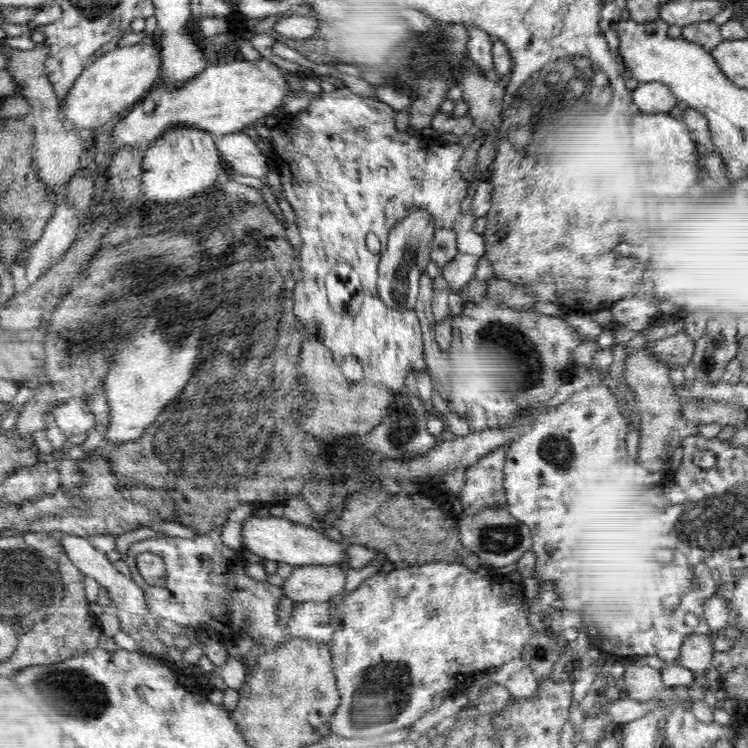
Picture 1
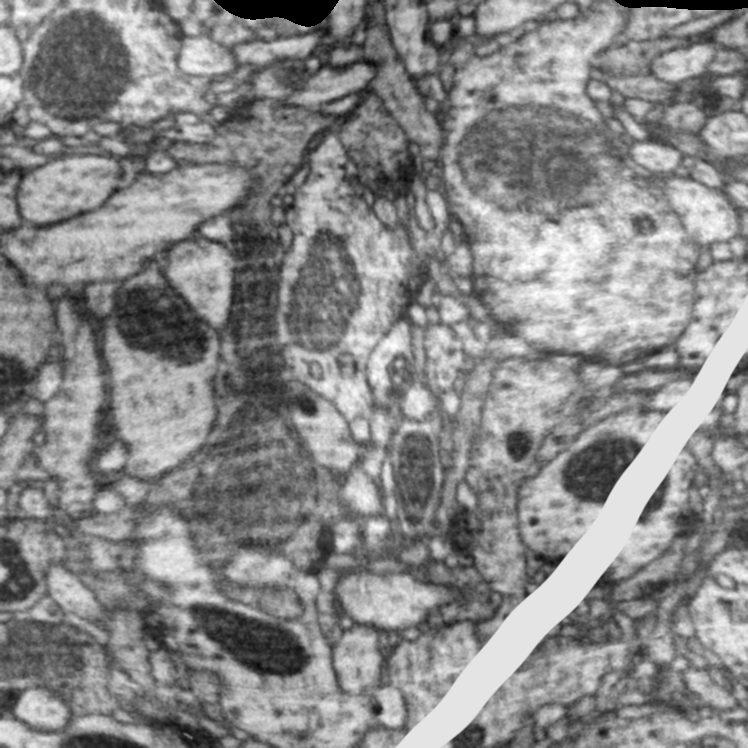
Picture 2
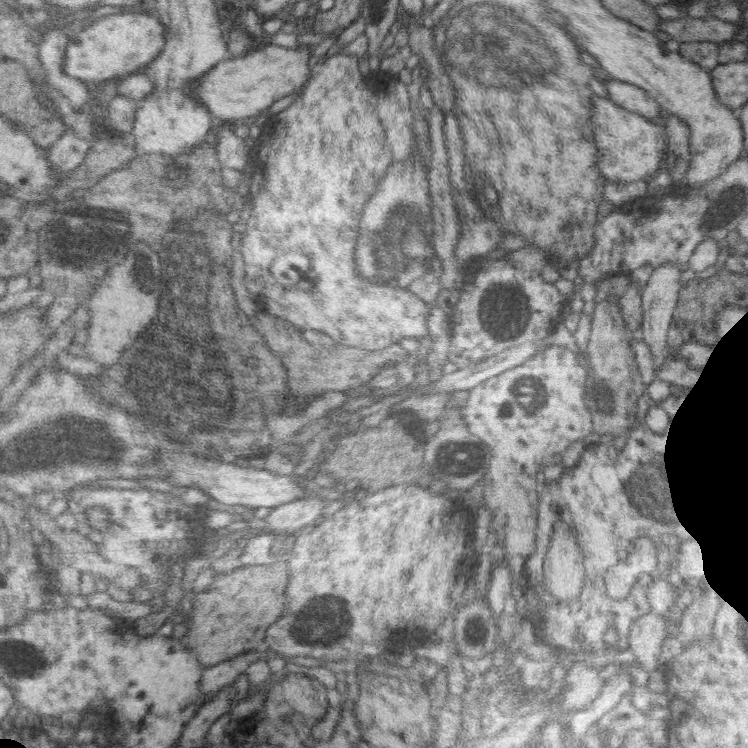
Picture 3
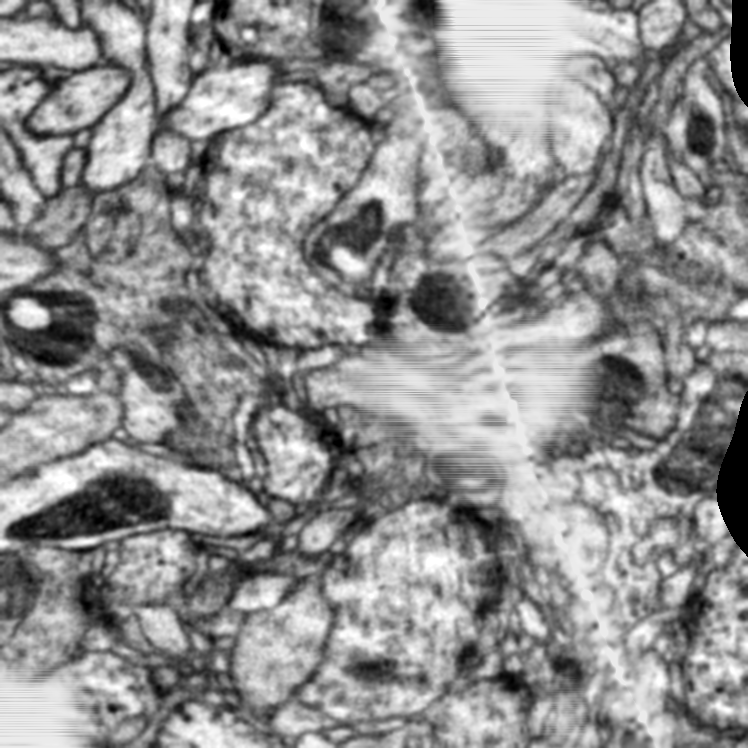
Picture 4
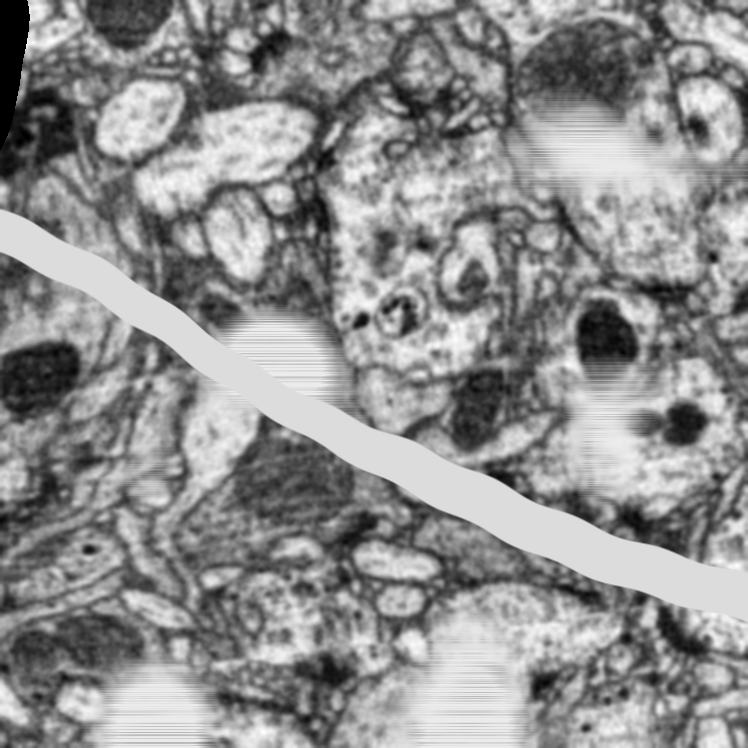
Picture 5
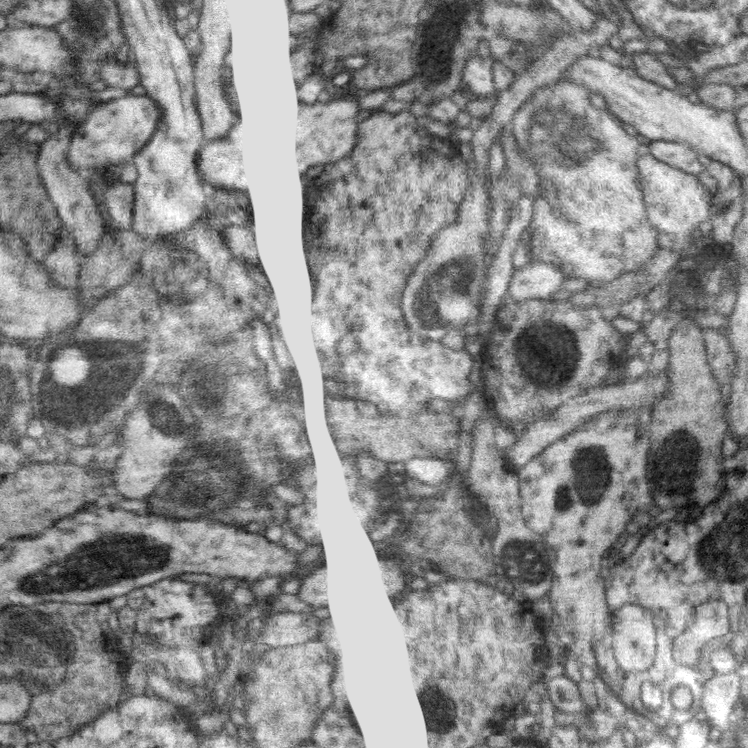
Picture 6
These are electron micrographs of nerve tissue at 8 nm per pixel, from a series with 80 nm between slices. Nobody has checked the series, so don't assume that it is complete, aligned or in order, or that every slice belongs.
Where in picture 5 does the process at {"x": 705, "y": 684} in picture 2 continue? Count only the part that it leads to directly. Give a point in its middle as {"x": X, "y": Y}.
{"x": 715, "y": 678}

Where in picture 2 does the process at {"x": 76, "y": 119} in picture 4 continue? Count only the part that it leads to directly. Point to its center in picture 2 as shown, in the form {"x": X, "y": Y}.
{"x": 65, "y": 189}

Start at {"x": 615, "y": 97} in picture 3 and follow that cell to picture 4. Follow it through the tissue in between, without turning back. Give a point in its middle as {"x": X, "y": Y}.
{"x": 594, "y": 72}

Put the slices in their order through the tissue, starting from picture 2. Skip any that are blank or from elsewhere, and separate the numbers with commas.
2, 5, 1, 3, 6, 4

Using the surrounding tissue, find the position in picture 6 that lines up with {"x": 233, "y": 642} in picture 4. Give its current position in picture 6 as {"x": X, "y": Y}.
{"x": 251, "y": 676}

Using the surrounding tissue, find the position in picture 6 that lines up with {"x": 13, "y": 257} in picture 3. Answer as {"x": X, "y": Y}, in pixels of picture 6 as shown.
{"x": 12, "y": 421}

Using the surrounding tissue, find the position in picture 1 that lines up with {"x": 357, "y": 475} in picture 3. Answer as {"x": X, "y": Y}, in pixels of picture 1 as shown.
{"x": 388, "y": 542}

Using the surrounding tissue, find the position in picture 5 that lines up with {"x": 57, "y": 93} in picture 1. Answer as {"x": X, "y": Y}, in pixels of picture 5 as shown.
{"x": 97, "y": 118}

